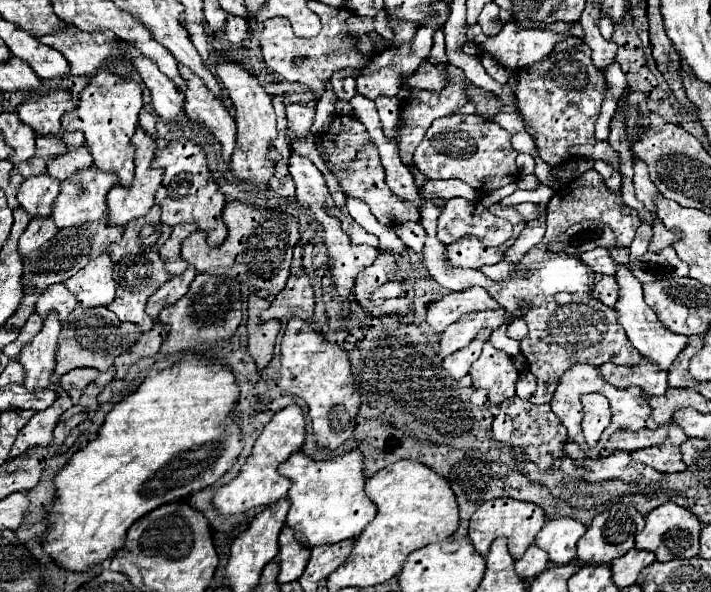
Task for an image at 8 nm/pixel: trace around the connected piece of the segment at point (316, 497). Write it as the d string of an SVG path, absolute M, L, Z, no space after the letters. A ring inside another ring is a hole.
M359 450L345 452L333 460L315 460L303 452L295 452L279 466L279 474L293 482L289 490L291 510L287 524L295 530L295 538L309 548L319 544L335 544L355 538L377 516L377 506L365 494L365 464Z

